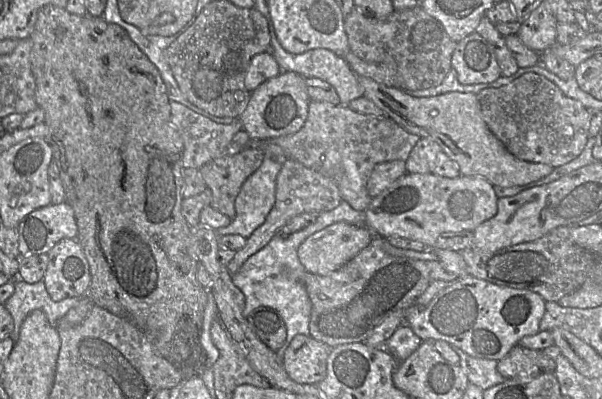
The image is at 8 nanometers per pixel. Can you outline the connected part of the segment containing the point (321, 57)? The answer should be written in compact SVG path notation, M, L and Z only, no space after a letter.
M269 19L268 25L273 56L282 71L295 72L304 78L319 78L328 82L336 90L342 105L347 105L352 100L363 96L363 88L358 83L358 76L353 72L344 58L324 48L311 49L300 54L290 53L280 45L271 19Z

